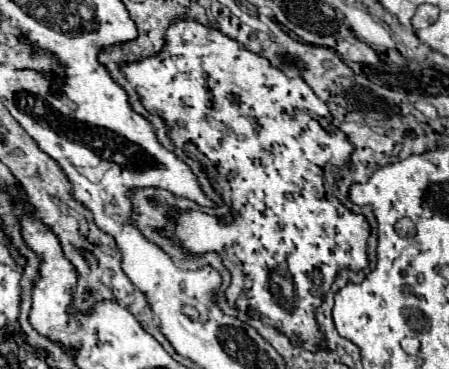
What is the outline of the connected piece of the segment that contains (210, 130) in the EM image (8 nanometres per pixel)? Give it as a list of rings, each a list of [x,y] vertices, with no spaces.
[[[180,17],[176,19],[168,29],[166,29],[166,35],[164,35],[164,49],[156,55],[150,55],[146,59],[138,59],[138,61],[132,61],[132,63],[122,63],[122,73],[126,75],[126,79],[134,85],[136,93],[140,95],[140,101],[142,105],[154,113],[154,115],[160,115],[168,127],[168,137],[172,139],[174,147],[190,153],[188,157],[192,157],[192,145],[196,147],[196,159],[200,161],[202,169],[206,171],[210,183],[214,185],[214,191],[222,197],[224,203],[230,203],[232,207],[232,213],[234,217],[230,221],[224,221],[224,219],[218,219],[214,215],[208,215],[208,213],[202,213],[202,211],[194,211],[194,209],[180,209],[178,213],[170,215],[172,217],[172,225],[164,227],[164,229],[156,229],[156,233],[160,233],[162,237],[170,239],[174,245],[178,245],[186,255],[198,255],[198,253],[208,253],[208,251],[214,251],[222,257],[222,263],[224,267],[230,271],[232,275],[232,281],[226,289],[226,301],[228,305],[236,305],[236,299],[238,297],[246,297],[246,313],[254,313],[254,317],[258,317],[262,323],[278,329],[280,333],[284,333],[290,343],[294,347],[302,347],[302,349],[308,349],[312,353],[316,351],[324,351],[328,347],[324,347],[324,333],[320,331],[318,327],[318,321],[316,321],[316,309],[322,305],[324,301],[324,291],[328,291],[334,283],[334,279],[338,277],[338,273],[342,269],[352,269],[352,271],[362,271],[364,267],[368,267],[368,235],[370,235],[370,225],[366,221],[364,215],[356,215],[352,213],[350,209],[346,209],[340,201],[338,201],[338,185],[336,185],[336,179],[334,177],[342,177],[342,171],[344,175],[348,173],[348,165],[350,165],[350,155],[354,151],[354,145],[350,143],[350,139],[338,129],[332,125],[332,113],[328,109],[328,105],[324,101],[320,101],[316,97],[316,93],[312,91],[312,87],[302,79],[302,77],[288,77],[284,71],[276,69],[270,65],[270,61],[258,53],[252,53],[248,51],[240,41],[236,39],[230,39],[226,37],[224,33],[220,33],[218,29],[214,27],[206,27],[194,19],[186,19],[186,17]]]

